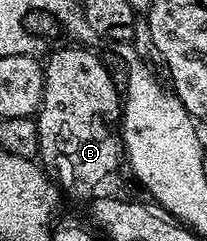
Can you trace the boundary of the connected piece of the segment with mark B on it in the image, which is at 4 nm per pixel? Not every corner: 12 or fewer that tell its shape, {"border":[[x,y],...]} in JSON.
{"border":[[86,47],[45,58],[37,160],[86,197],[120,161],[120,89]]}

